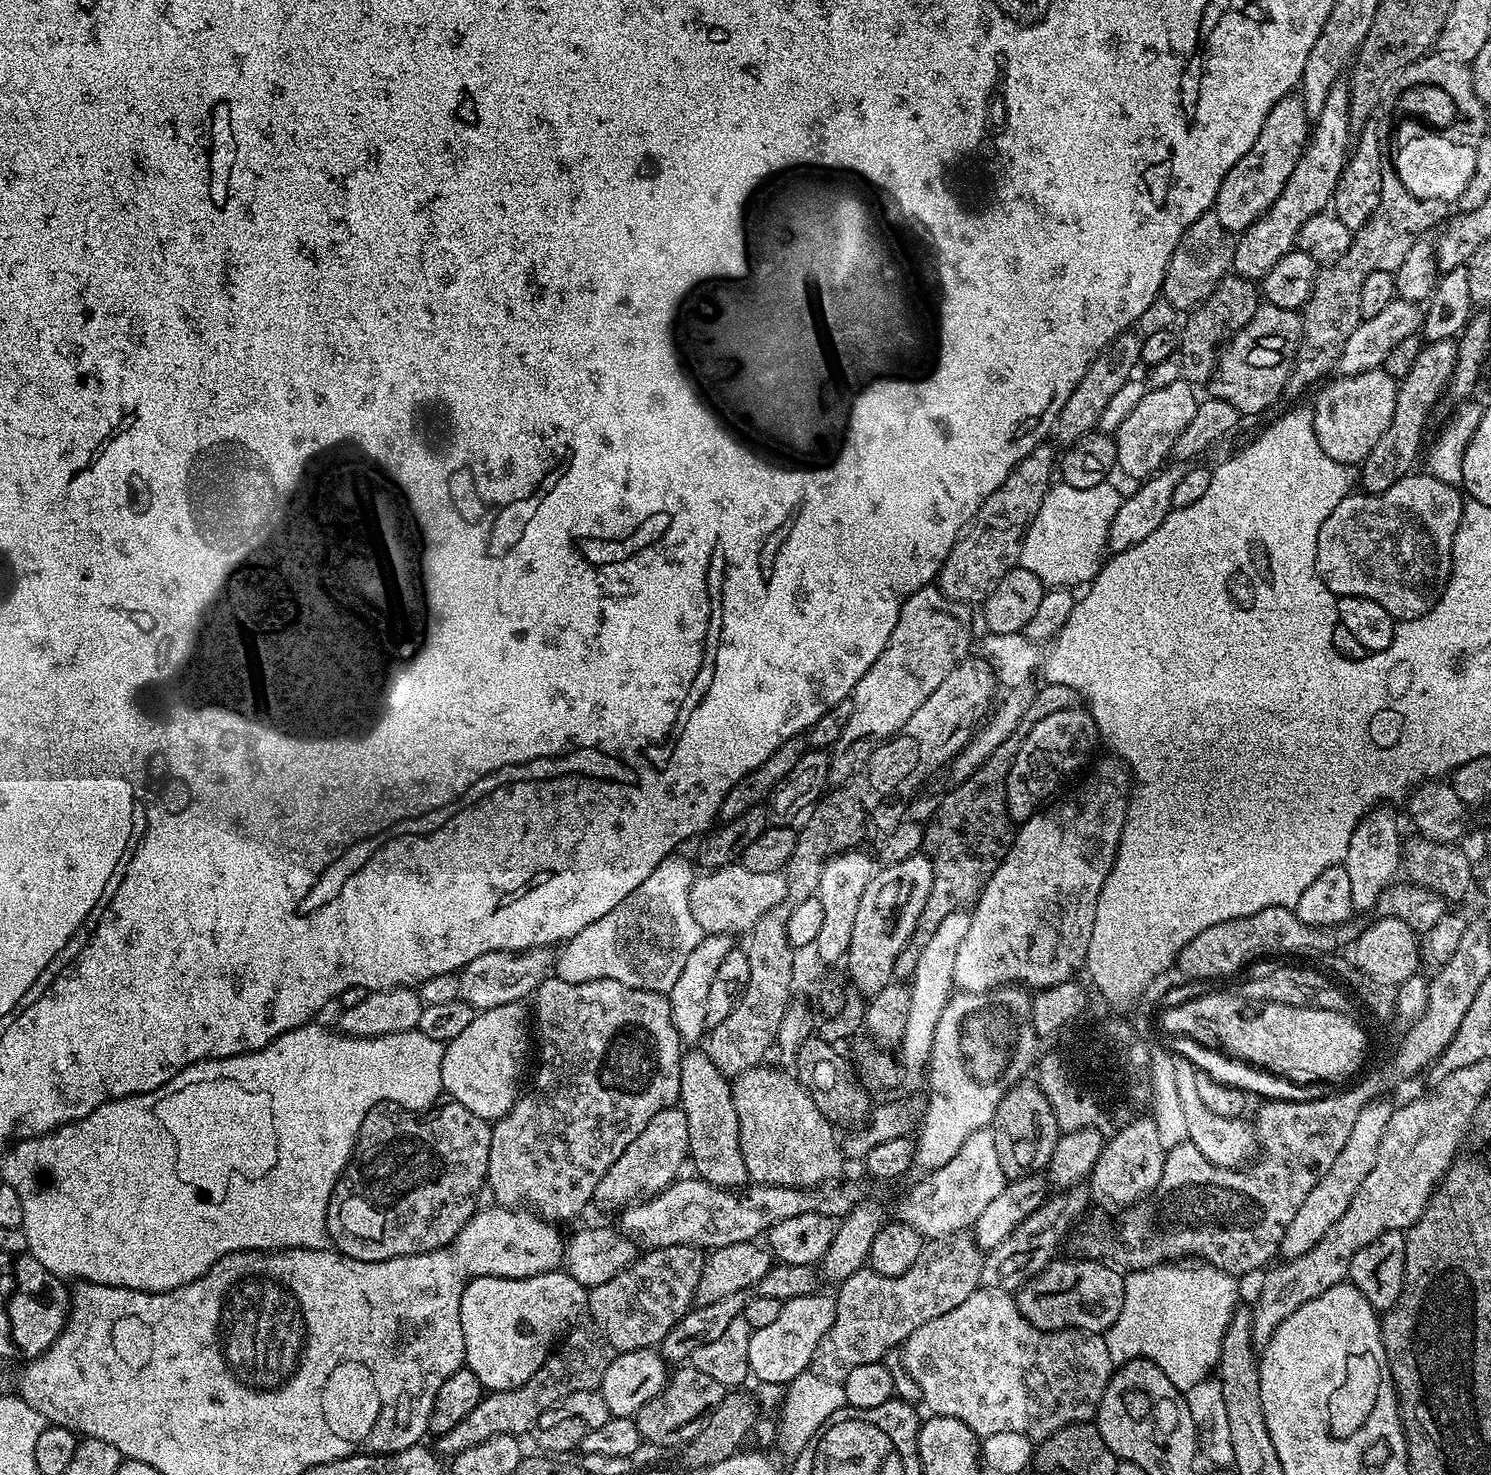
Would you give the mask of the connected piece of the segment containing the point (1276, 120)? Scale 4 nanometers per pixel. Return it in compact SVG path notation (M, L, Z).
M1296 94L1283 96L1270 114L1266 114L1266 122L1262 122L1254 146L1230 166L1226 178L1222 178L1222 186L1218 186L1214 211L1227 232L1244 232L1265 210L1274 206L1278 194L1282 194L1286 182L1290 182L1290 174L1294 174L1294 166L1298 166L1298 158L1303 156L1309 137L1310 118L1303 99Z

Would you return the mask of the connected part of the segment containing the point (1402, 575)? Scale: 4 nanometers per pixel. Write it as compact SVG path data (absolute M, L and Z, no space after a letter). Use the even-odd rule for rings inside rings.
M1431 474L1416 475L1404 476L1390 490L1342 498L1318 531L1317 573L1330 591L1338 598L1370 598L1400 622L1426 614L1440 600L1452 576L1454 534L1466 511L1465 497L1456 484L1447 484Z

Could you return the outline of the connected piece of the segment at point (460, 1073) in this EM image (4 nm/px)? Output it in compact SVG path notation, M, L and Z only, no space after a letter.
M523 1003L507 1004L477 1011L474 1022L458 1038L444 1044L443 1091L483 1120L501 1120L521 1095L520 1075L528 1056L528 1036L530 1040L530 1012L524 1007Z

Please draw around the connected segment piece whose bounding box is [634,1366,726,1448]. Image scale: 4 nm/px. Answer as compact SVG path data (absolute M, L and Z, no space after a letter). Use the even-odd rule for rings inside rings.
M680 1366L669 1375L664 1388L650 1402L646 1402L635 1414L636 1425L640 1431L641 1441L668 1448L672 1444L672 1435L686 1424L695 1425L701 1418L707 1417L712 1409L722 1402L726 1389L722 1382L702 1374L702 1370L691 1366ZM700 1416L700 1417L699 1417ZM697 1419L697 1420L696 1420ZM696 1420L696 1421L695 1421Z

